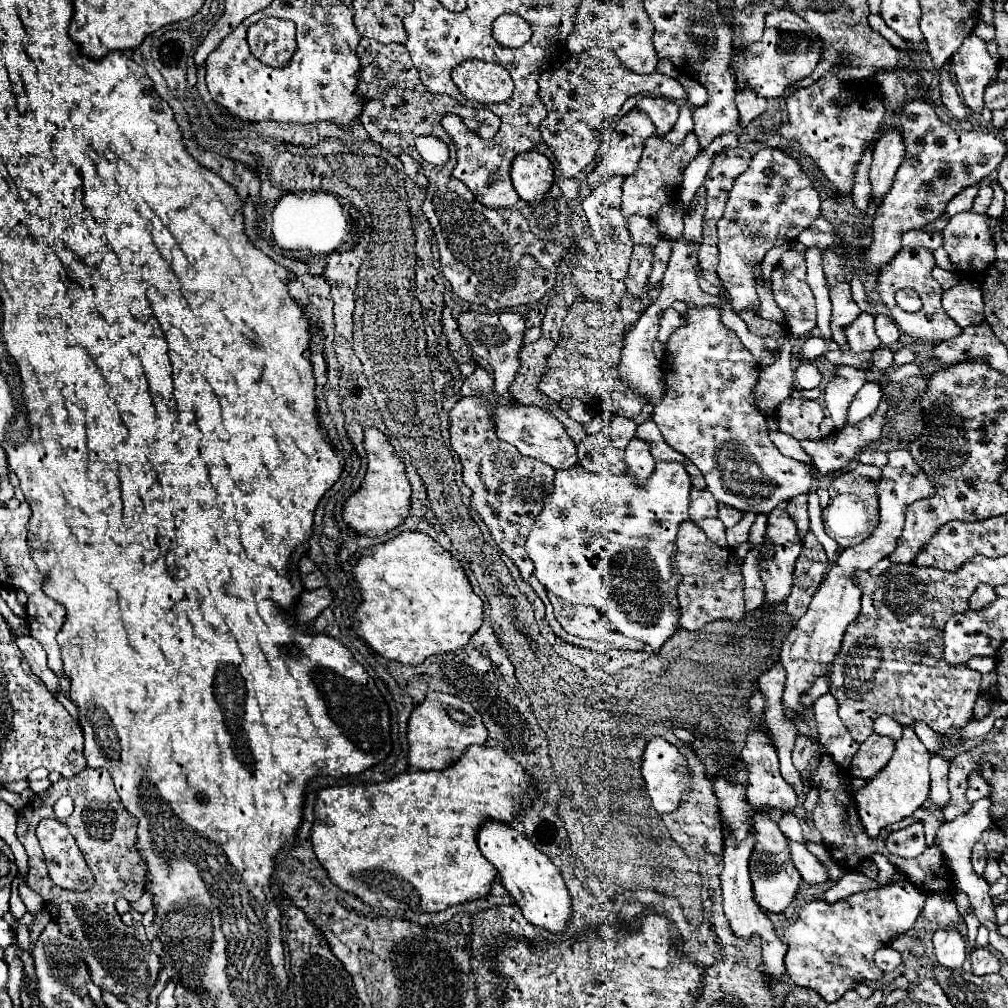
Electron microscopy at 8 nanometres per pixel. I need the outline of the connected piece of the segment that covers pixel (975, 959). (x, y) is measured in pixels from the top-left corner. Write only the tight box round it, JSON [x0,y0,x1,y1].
[970,948,1000,974]

